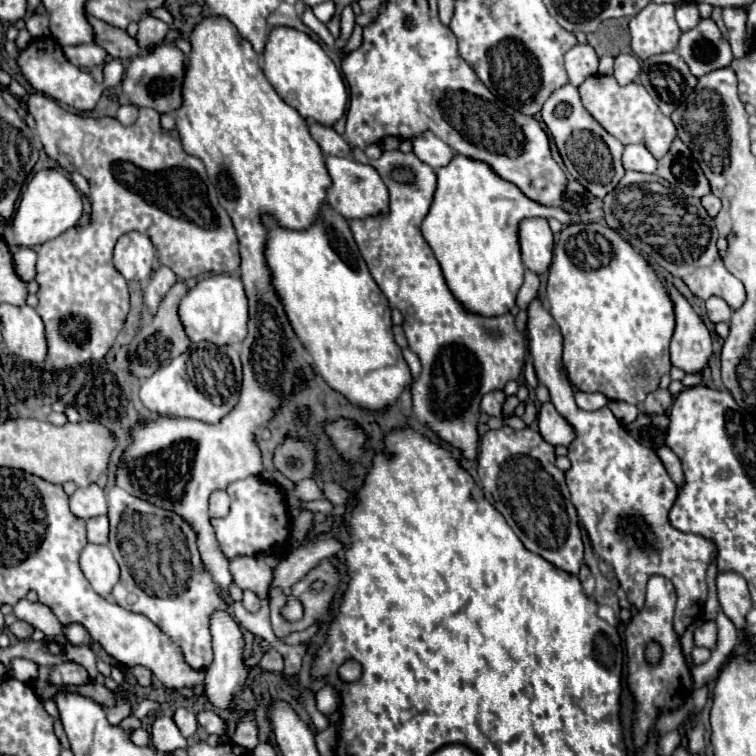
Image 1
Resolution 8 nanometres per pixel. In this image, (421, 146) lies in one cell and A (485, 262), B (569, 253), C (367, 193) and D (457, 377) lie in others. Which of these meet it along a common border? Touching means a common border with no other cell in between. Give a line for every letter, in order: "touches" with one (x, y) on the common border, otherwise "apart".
A: touches (448, 163)
B: apart
C: apart
D: touches (422, 161)

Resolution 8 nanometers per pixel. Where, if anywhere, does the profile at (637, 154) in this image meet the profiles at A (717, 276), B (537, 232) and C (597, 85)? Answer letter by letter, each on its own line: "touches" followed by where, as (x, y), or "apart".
A: touches (640, 172)
B: apart
C: touches (645, 147)

